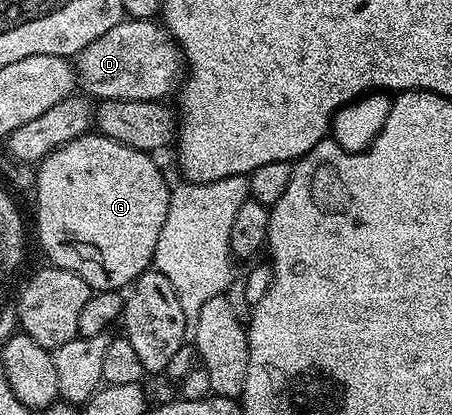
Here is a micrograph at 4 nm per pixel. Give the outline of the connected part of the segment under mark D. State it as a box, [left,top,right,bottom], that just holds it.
[74,18,182,101]

